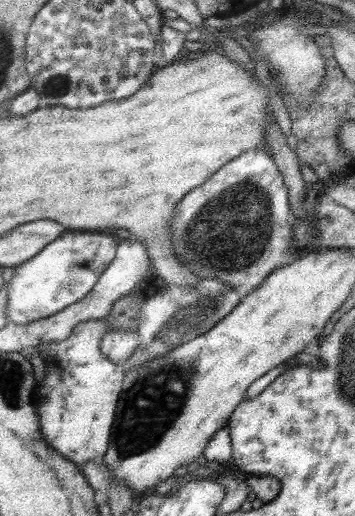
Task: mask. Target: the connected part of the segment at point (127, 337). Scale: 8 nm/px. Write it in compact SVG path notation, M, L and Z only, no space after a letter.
M111 330L100 338L99 351L107 360L123 365L137 346L136 330Z

